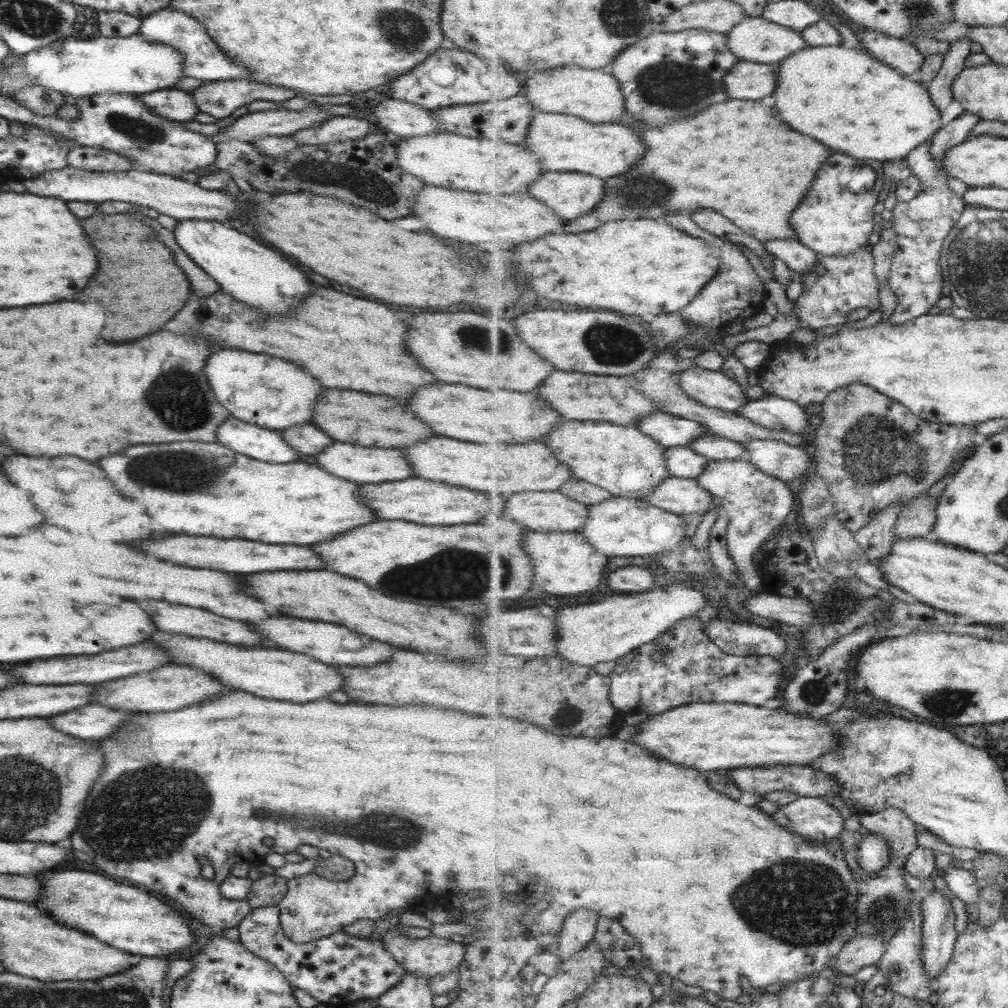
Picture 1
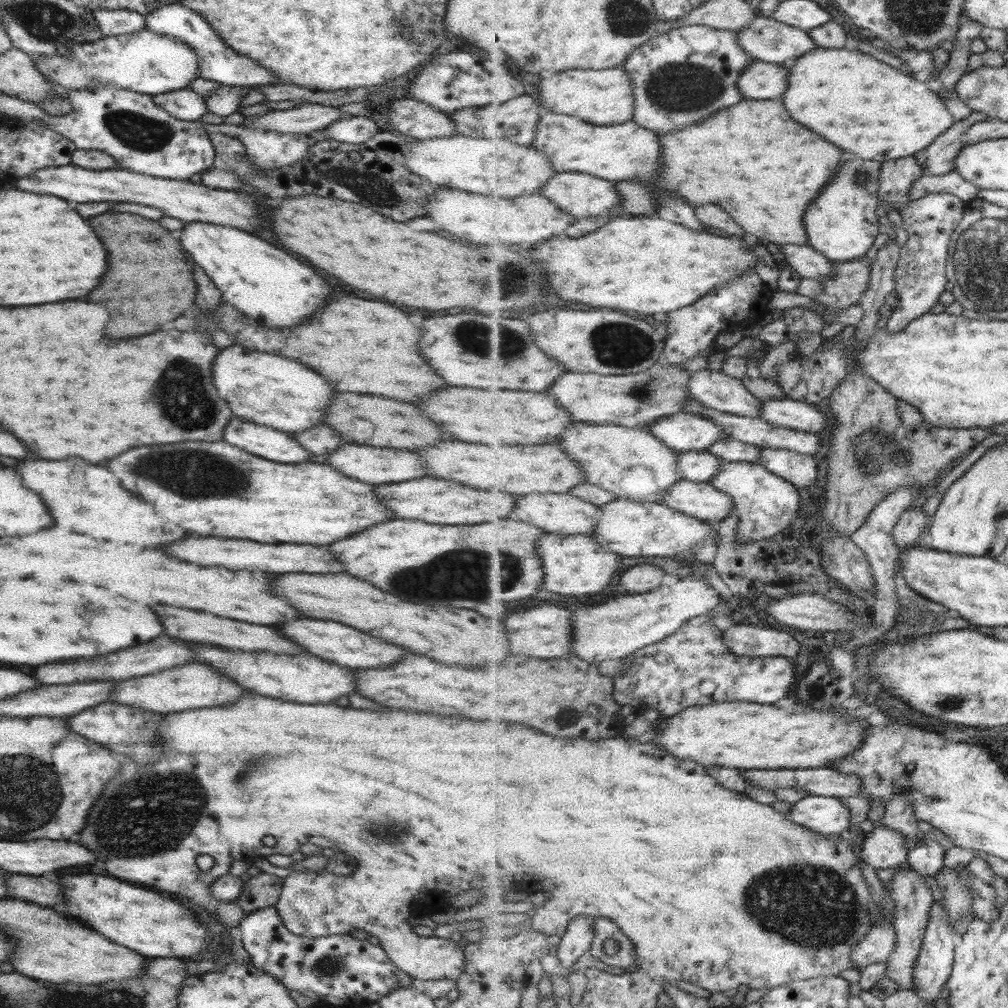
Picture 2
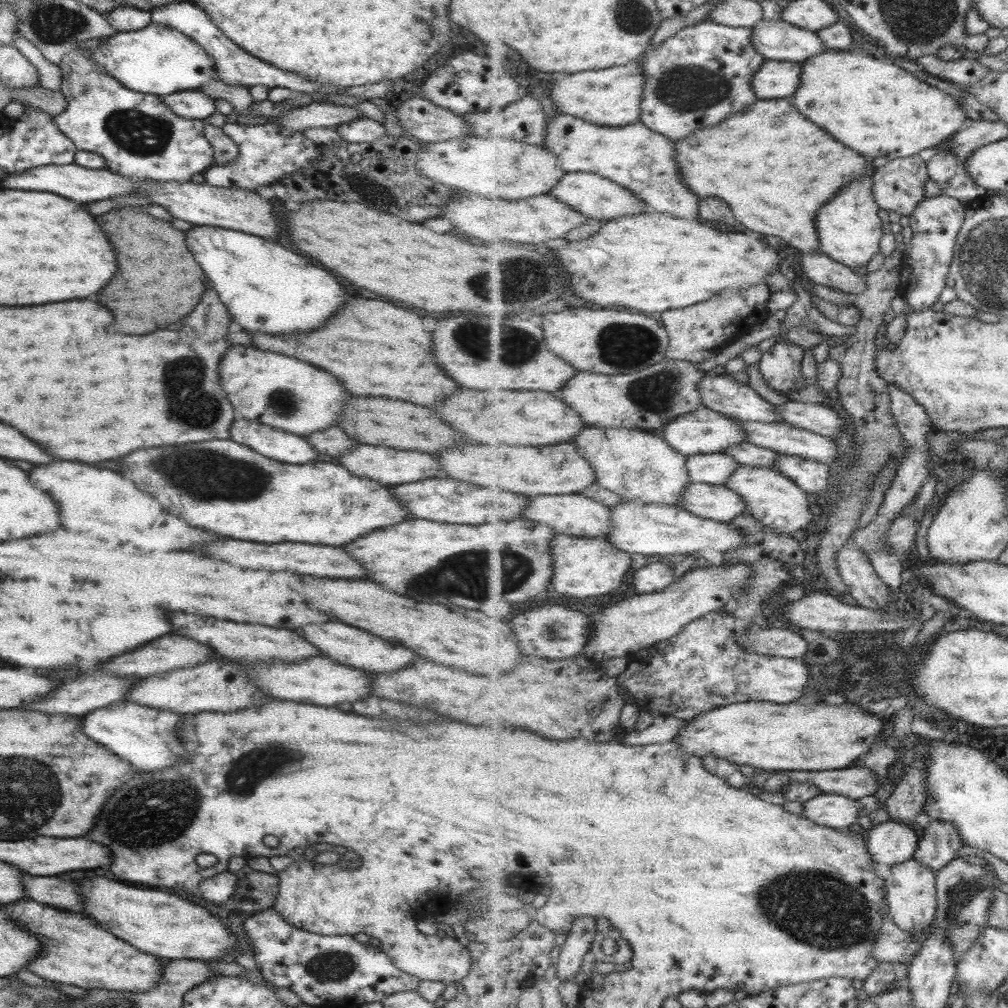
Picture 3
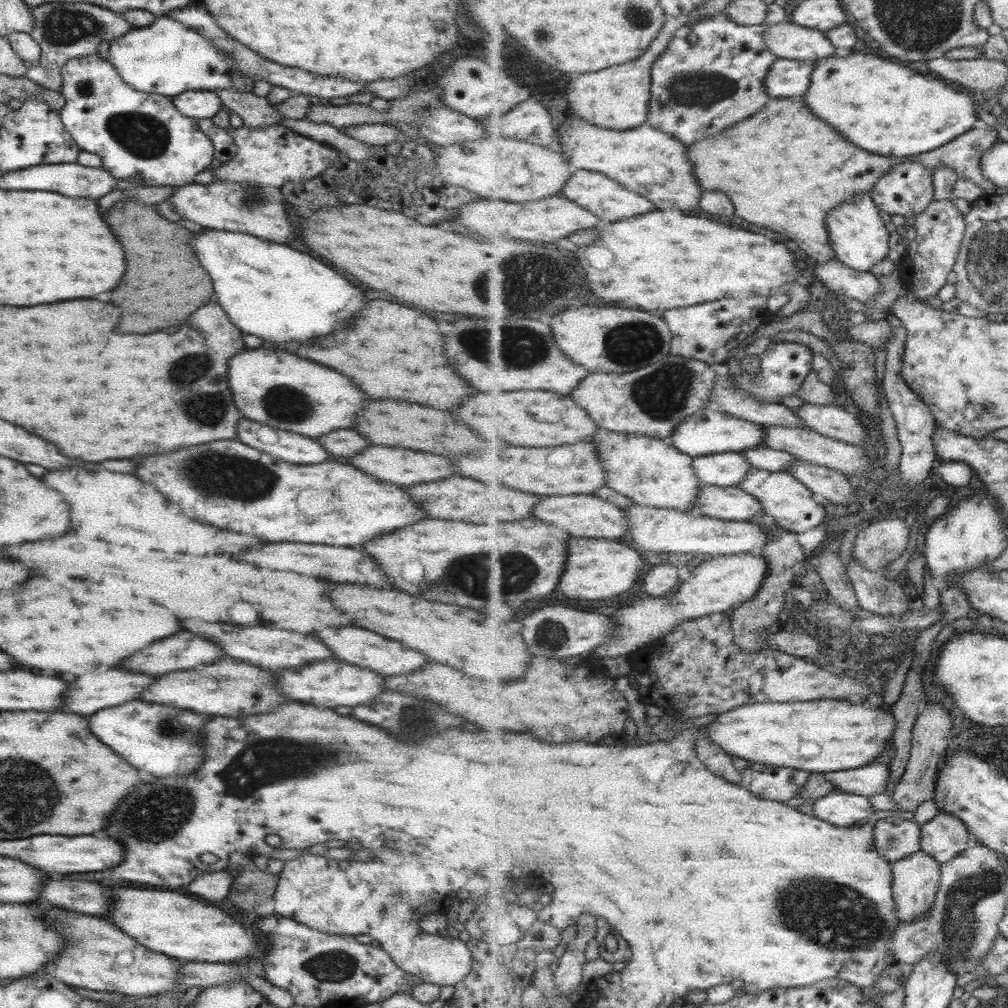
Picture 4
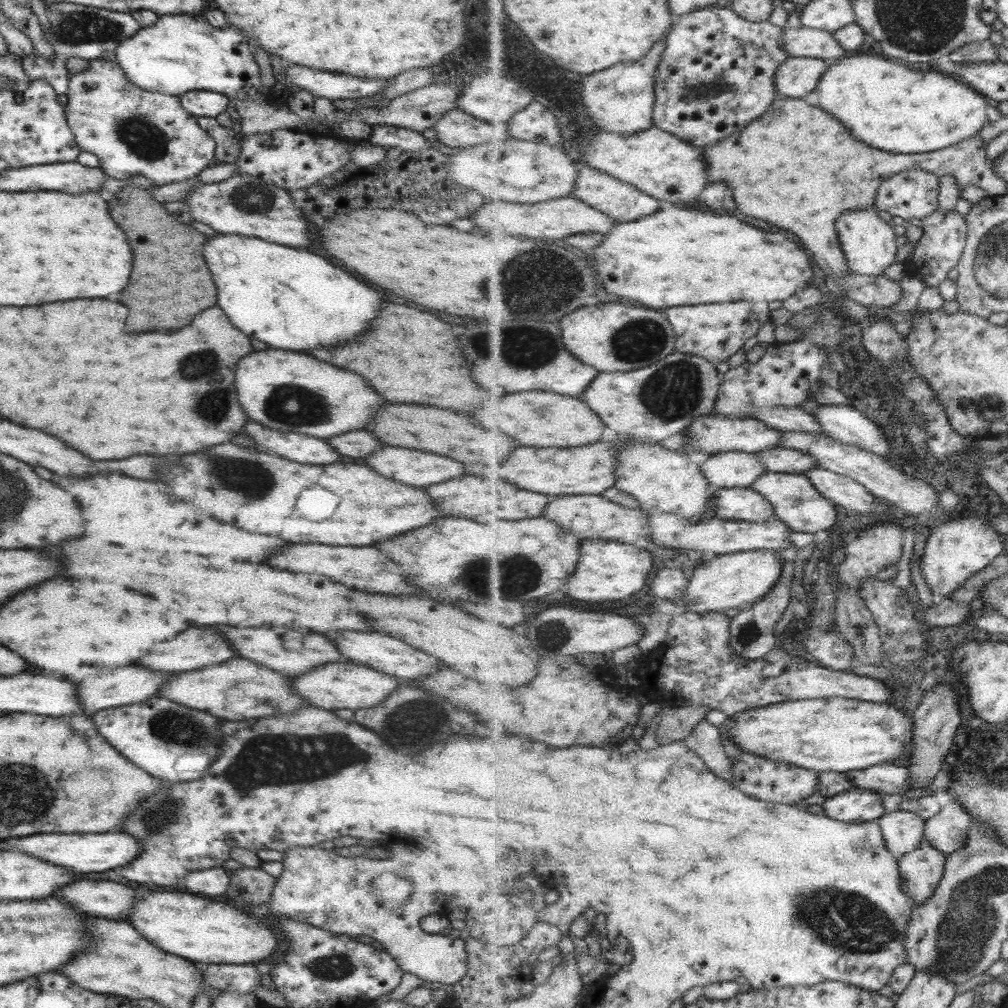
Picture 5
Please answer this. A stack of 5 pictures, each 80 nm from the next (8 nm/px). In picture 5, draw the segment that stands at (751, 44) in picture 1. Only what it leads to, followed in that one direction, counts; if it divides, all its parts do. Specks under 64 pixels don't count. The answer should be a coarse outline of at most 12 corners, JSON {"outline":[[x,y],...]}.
{"outline":[[784,26],[791,57],[831,62],[850,54],[833,32]]}

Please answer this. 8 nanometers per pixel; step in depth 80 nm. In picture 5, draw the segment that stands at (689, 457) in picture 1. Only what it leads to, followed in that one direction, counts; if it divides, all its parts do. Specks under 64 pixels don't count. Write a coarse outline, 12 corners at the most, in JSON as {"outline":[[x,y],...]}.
{"outline":[[720,452],[700,469],[713,490],[750,487],[767,467],[756,453]]}

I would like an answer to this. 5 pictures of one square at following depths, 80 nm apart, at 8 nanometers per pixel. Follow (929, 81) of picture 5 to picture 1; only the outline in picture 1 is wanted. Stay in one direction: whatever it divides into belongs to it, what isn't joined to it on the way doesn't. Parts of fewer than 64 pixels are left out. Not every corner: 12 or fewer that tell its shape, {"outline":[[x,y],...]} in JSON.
{"outline":[[863,51],[778,66],[785,122],[839,152],[905,159],[944,126],[928,85]]}

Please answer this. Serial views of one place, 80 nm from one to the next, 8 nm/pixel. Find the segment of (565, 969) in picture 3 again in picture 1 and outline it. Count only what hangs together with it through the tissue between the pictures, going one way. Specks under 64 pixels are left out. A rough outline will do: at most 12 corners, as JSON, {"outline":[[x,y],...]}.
{"outline":[[571,911],[556,954],[568,959],[596,938],[600,916]]}

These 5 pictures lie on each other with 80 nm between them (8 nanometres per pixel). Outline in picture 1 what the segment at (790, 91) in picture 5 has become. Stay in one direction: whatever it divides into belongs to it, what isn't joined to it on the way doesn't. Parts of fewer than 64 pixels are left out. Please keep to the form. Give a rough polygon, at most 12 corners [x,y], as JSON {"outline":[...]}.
{"outline":[[741,61],[725,87],[731,99],[760,100],[777,90],[778,63]]}

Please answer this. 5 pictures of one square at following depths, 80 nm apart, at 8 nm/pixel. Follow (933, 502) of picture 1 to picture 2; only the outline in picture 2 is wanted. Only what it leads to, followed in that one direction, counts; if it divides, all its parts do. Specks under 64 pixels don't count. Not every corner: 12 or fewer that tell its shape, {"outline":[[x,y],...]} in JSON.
{"outline":[[908,508],[894,528],[901,558],[917,545],[930,520],[923,509]]}

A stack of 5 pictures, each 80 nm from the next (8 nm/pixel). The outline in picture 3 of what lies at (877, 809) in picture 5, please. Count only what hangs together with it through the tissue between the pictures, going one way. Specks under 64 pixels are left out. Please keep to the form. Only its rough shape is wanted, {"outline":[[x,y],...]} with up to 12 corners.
{"outline":[[821,794],[802,815],[847,830],[859,816],[857,798]]}

